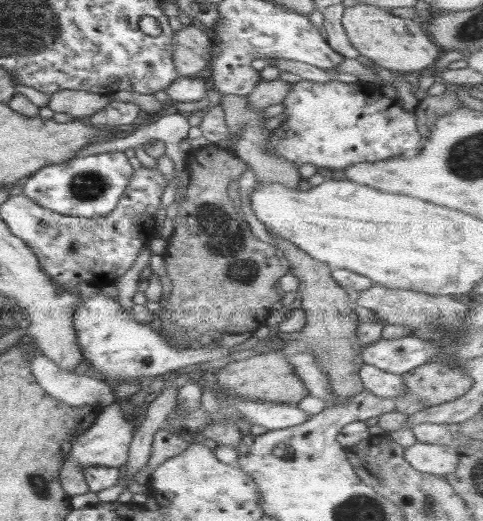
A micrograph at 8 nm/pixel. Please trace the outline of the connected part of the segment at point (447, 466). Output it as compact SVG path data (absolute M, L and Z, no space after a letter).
M415 441L404 449L404 459L424 473L448 475L457 469L460 453L454 445L434 445Z

